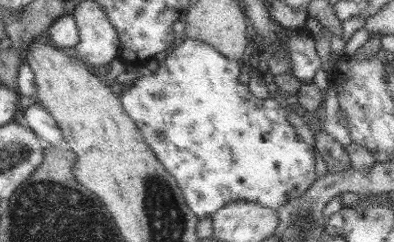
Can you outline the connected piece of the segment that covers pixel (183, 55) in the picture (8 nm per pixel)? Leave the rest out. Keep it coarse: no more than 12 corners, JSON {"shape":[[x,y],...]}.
{"shape":[[185,38],[119,96],[200,218],[278,210],[316,146]]}

